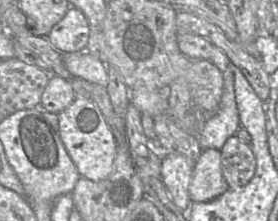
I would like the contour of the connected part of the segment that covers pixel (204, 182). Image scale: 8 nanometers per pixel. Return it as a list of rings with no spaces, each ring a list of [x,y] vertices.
[[[205,149],[195,162],[189,196],[192,202],[209,202],[228,189],[221,170],[221,152],[216,149]]]

